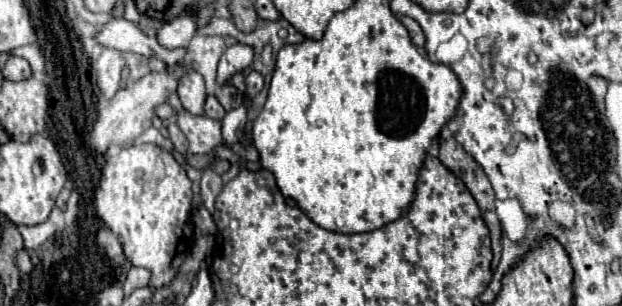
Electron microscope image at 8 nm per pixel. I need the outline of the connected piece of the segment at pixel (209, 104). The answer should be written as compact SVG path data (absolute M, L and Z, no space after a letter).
M208 96L206 98L206 104L204 104L204 114L208 118L214 118L214 120L222 120L224 118L224 108L220 106L220 102L214 98L214 96Z

